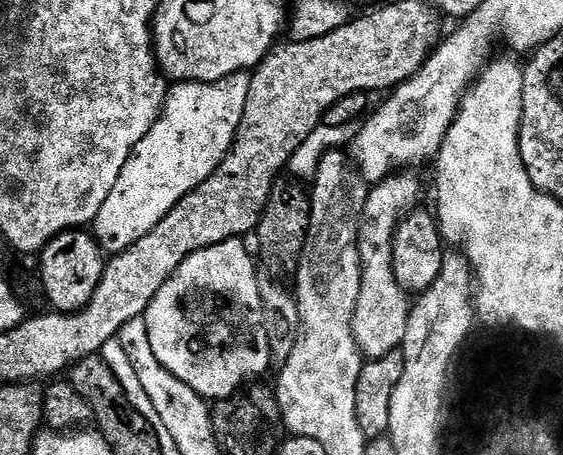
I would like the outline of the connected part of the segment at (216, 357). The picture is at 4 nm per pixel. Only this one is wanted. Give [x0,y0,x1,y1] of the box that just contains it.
[144,238,271,402]

